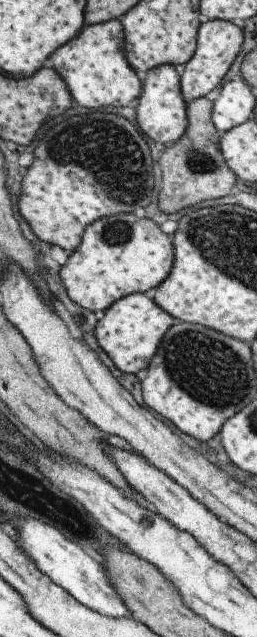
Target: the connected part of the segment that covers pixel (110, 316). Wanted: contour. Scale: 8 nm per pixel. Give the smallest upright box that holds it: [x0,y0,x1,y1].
[95,293,174,374]

